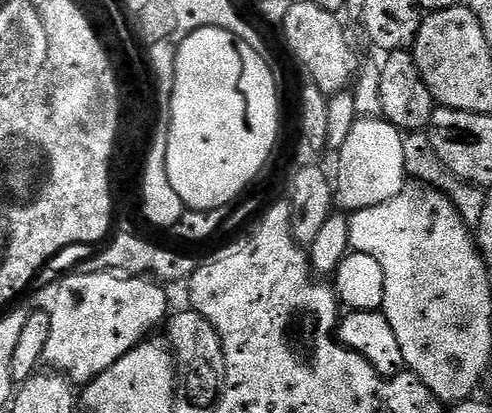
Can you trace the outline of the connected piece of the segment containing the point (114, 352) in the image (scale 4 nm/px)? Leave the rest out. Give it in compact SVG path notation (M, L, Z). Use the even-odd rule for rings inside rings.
M104 271L98 273L71 273L58 287L54 295L54 307L49 308L52 330L48 333L48 345L42 354L48 364L55 363L59 372L65 373L71 384L85 385L100 373L107 371L120 357L127 355L133 347L143 342L144 337L158 322L167 318L166 291L150 277L127 277L122 273Z

